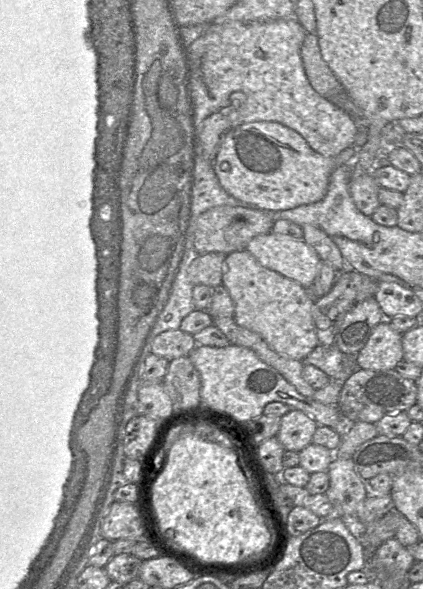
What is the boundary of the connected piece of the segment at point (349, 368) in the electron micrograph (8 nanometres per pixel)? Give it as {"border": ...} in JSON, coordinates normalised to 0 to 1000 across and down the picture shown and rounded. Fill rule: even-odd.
{"border":[[[792,584],[747,587],[714,615],[749,623],[768,632],[785,647],[804,647],[809,652],[846,625],[839,606],[818,604]]]}

